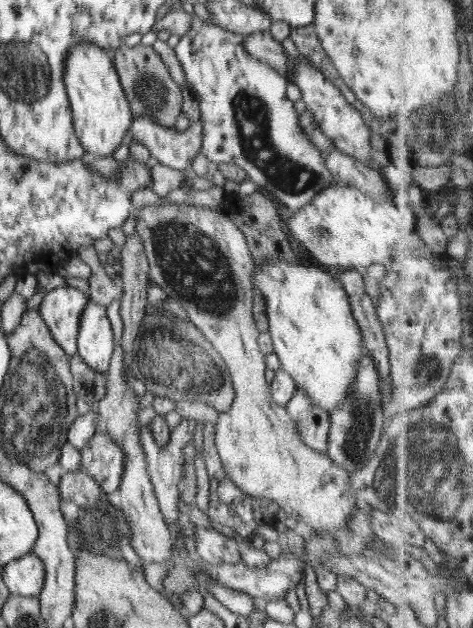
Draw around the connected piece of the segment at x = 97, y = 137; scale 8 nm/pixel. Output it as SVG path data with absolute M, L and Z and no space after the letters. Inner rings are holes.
M93 42L72 45L66 58L64 82L72 107L75 135L83 149L97 157L113 156L124 138L129 136L133 115L111 55Z

